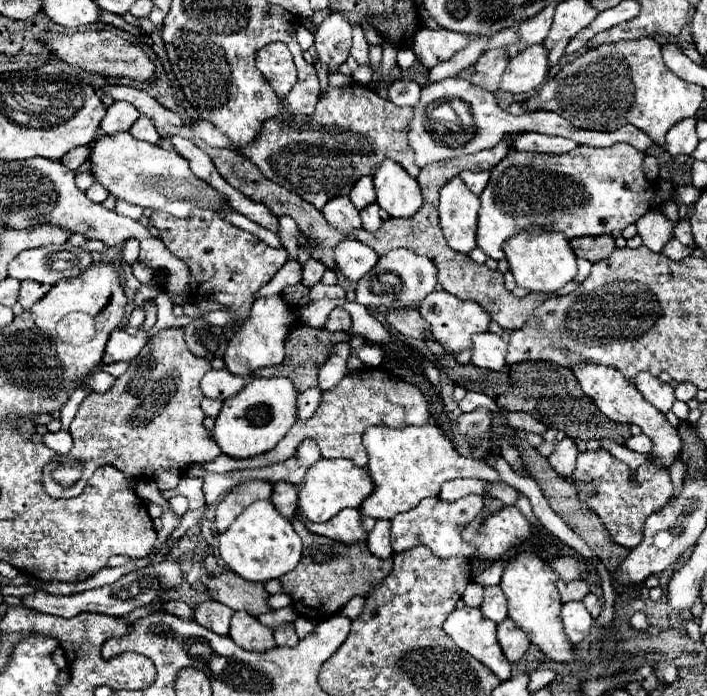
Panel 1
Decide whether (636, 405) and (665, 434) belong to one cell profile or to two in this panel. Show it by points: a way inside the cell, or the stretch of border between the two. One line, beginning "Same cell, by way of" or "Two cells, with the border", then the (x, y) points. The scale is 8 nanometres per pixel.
Same cell, by way of (658, 434)

